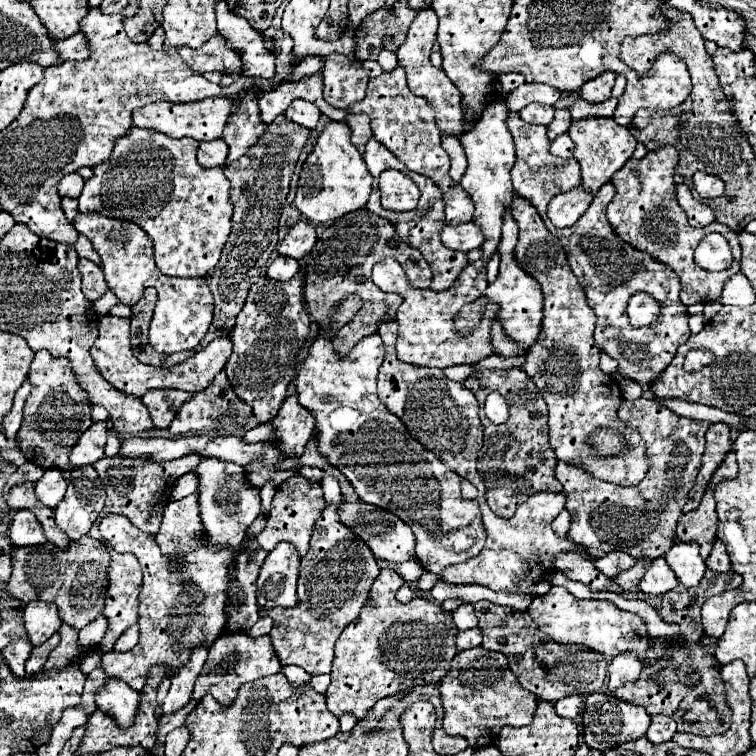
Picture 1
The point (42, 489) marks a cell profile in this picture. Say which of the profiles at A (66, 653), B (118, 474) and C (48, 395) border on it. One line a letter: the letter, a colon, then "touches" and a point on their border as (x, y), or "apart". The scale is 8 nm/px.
A: apart
B: apart
C: touches (54, 468)

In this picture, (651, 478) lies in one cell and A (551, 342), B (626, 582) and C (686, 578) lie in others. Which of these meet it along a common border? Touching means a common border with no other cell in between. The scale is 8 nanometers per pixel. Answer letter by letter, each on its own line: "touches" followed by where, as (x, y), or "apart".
A: touches (642, 442)
B: touches (644, 559)
C: touches (669, 548)

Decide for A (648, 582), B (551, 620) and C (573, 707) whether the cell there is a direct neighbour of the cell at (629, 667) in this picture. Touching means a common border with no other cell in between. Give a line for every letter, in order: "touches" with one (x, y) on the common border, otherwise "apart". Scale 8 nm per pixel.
A: apart
B: touches (625, 652)
C: apart

